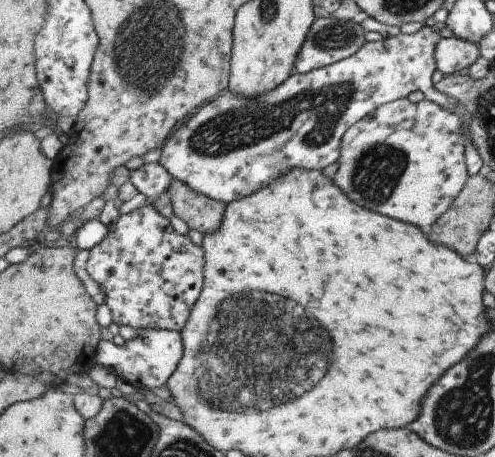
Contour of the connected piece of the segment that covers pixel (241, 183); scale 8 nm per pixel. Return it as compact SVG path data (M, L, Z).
M426 24L415 34L398 34L386 40L367 42L350 58L330 66L308 74L294 73L283 85L260 96L240 96L227 89L176 129L162 149L163 154L158 162L172 178L181 180L195 193L228 205L263 191L294 169L321 171L336 163L341 157L343 138L354 125L385 104L407 98L413 91L419 90L425 99L448 112L461 112L463 107L460 103L439 91L432 79L436 73L434 49L441 39L439 33Z

